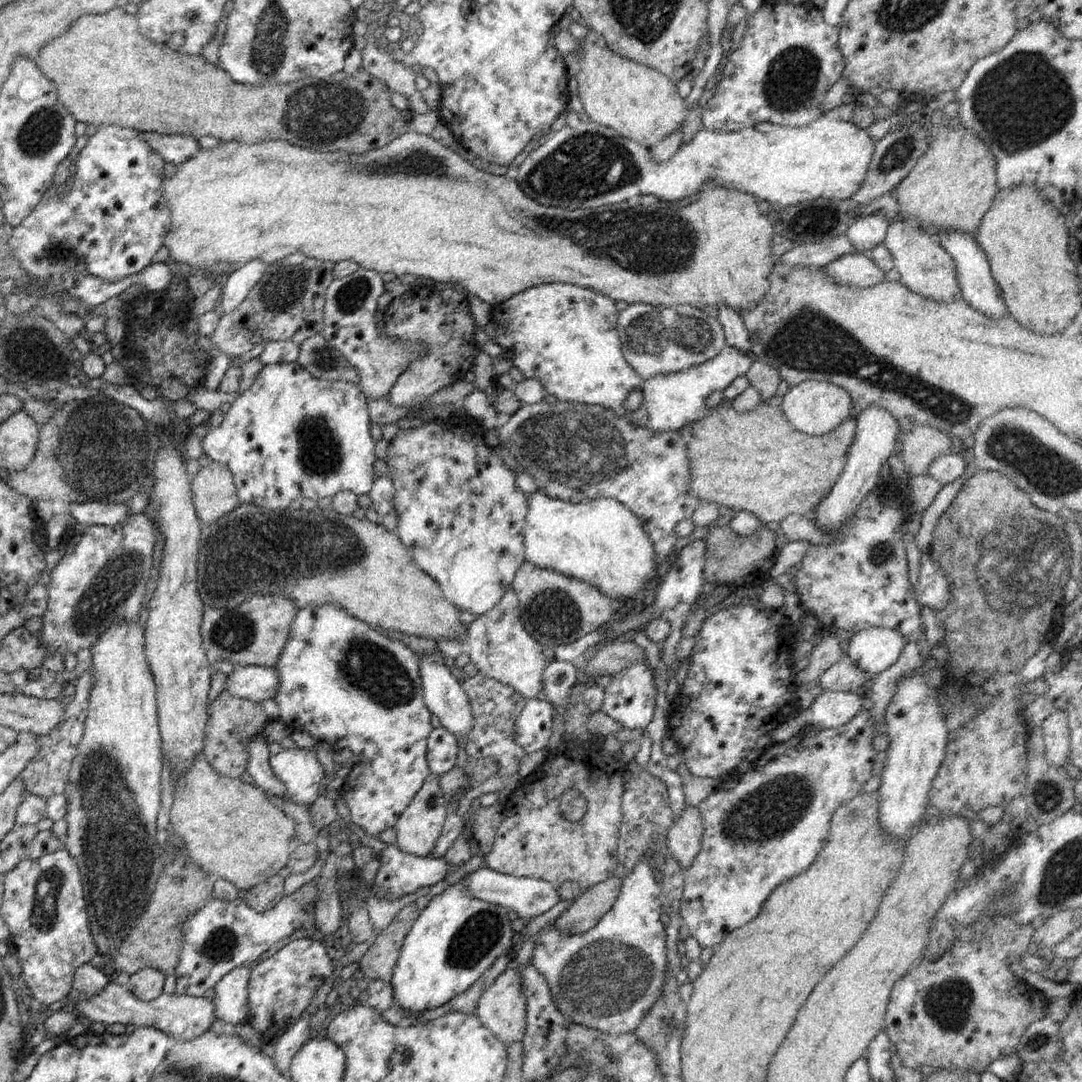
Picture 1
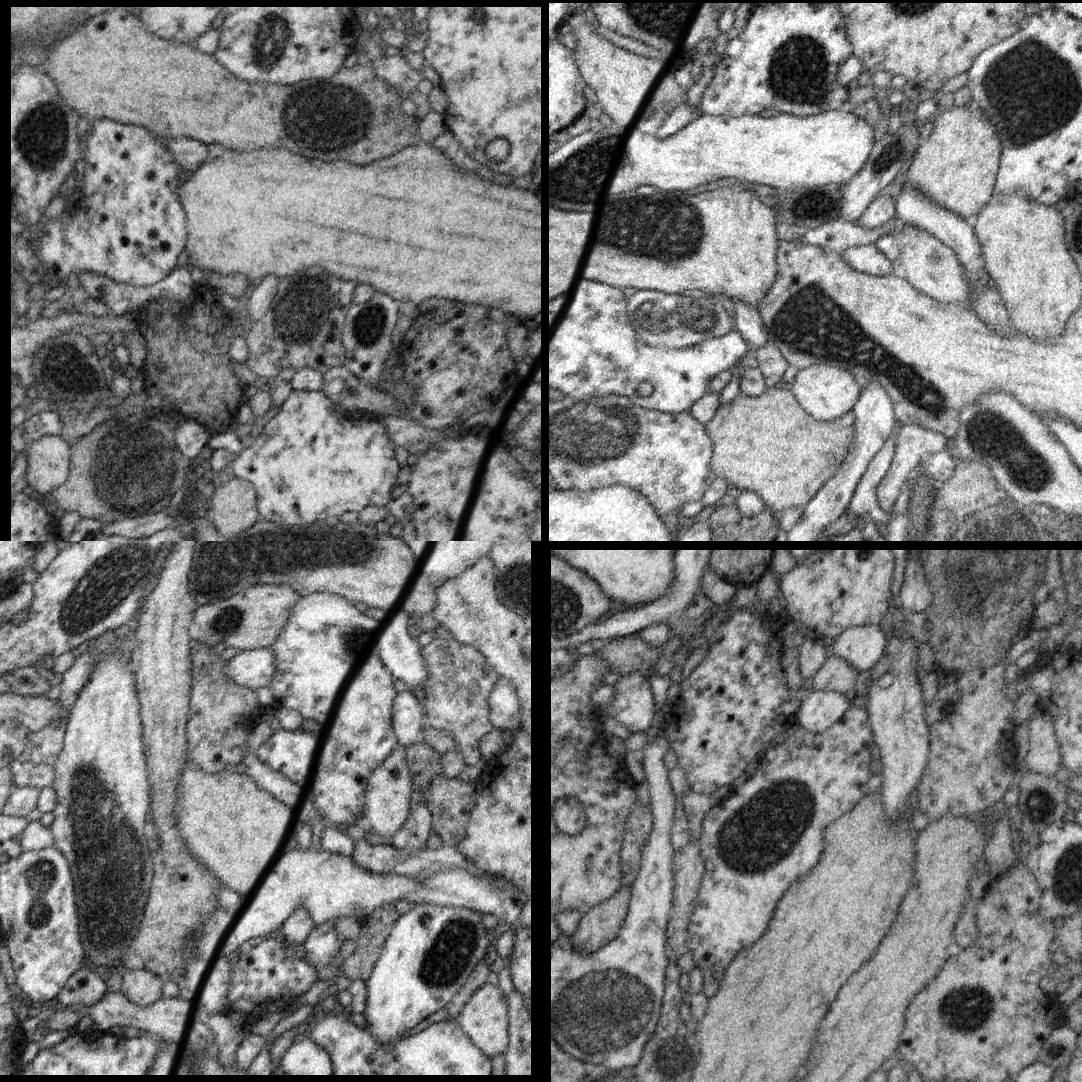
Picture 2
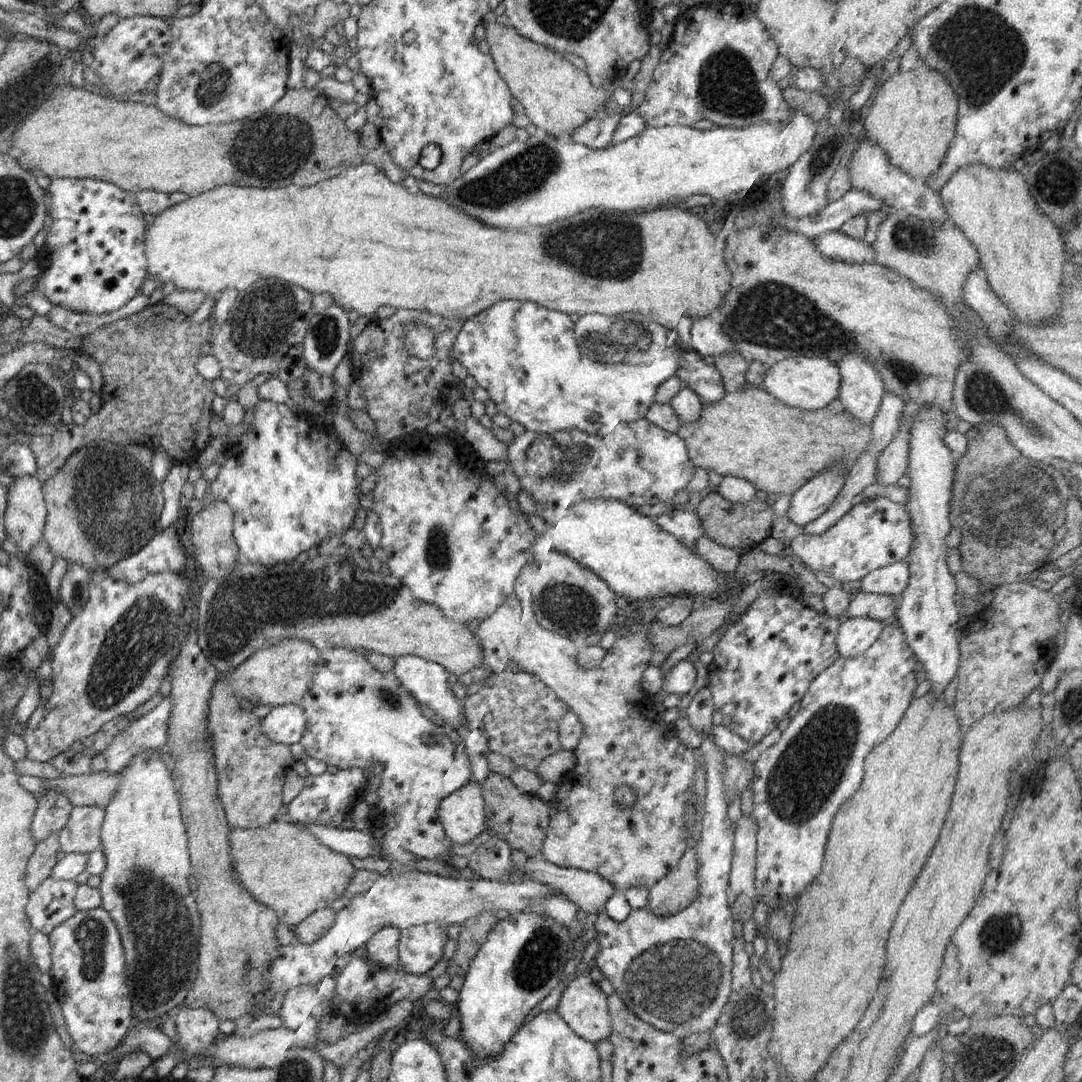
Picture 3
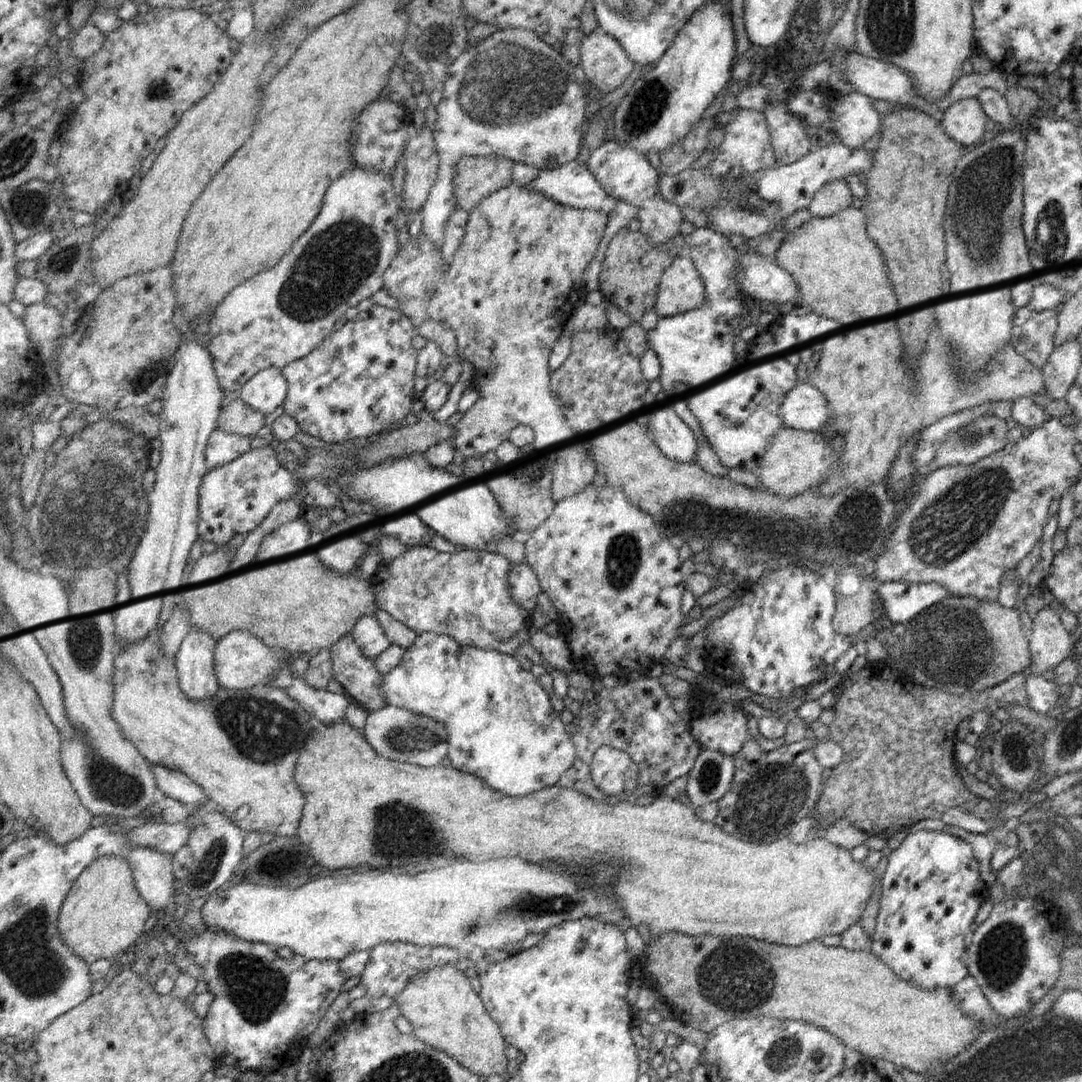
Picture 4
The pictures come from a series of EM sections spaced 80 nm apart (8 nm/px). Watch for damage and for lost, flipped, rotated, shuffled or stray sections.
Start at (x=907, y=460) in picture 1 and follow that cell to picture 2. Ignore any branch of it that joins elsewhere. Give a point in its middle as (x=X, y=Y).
(x=913, y=444)

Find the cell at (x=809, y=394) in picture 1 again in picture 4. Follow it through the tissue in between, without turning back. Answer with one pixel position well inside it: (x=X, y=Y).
(x=241, y=660)

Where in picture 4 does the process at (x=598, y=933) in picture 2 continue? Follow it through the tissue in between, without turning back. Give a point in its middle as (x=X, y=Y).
(x=474, y=176)

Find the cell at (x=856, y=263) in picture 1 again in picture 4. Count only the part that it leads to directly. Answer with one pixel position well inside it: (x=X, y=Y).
(x=175, y=783)

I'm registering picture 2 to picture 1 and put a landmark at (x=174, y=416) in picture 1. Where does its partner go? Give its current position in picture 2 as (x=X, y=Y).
(x=201, y=436)

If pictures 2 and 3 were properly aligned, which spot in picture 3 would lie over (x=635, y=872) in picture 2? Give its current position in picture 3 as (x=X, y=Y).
(x=693, y=836)

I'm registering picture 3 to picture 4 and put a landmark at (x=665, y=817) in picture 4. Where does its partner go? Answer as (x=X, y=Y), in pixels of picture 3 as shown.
(x=365, y=294)

